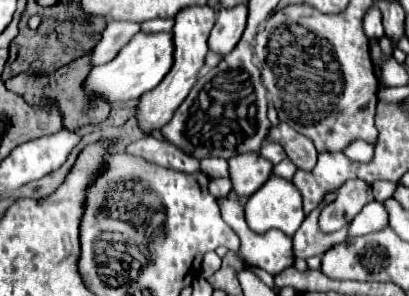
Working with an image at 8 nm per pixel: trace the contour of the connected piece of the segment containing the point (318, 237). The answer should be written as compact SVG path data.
M338 190L328 193L321 204L305 217L301 228L293 236L293 252L297 258L311 258L311 256L321 256L327 248L341 244L347 240L347 230L351 225L348 223L344 228L335 234L321 234L318 227L318 216L321 210L333 202L338 194Z

